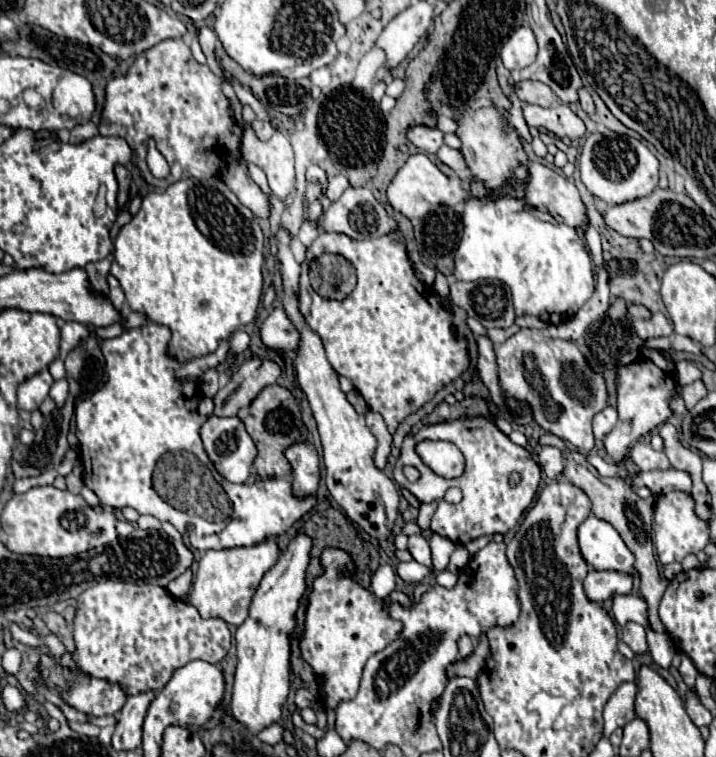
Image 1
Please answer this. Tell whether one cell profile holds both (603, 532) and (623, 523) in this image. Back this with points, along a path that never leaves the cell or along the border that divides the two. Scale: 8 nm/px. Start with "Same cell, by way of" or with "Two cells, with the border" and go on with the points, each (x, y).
Two cells, with the border (591, 514), (594, 514), (599, 520), (607, 521), (618, 531), (626, 547), (636, 557), (636, 577)

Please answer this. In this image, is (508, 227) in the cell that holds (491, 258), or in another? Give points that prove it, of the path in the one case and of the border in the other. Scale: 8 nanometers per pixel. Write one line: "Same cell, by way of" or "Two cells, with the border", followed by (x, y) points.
Same cell, by way of (488, 256)

